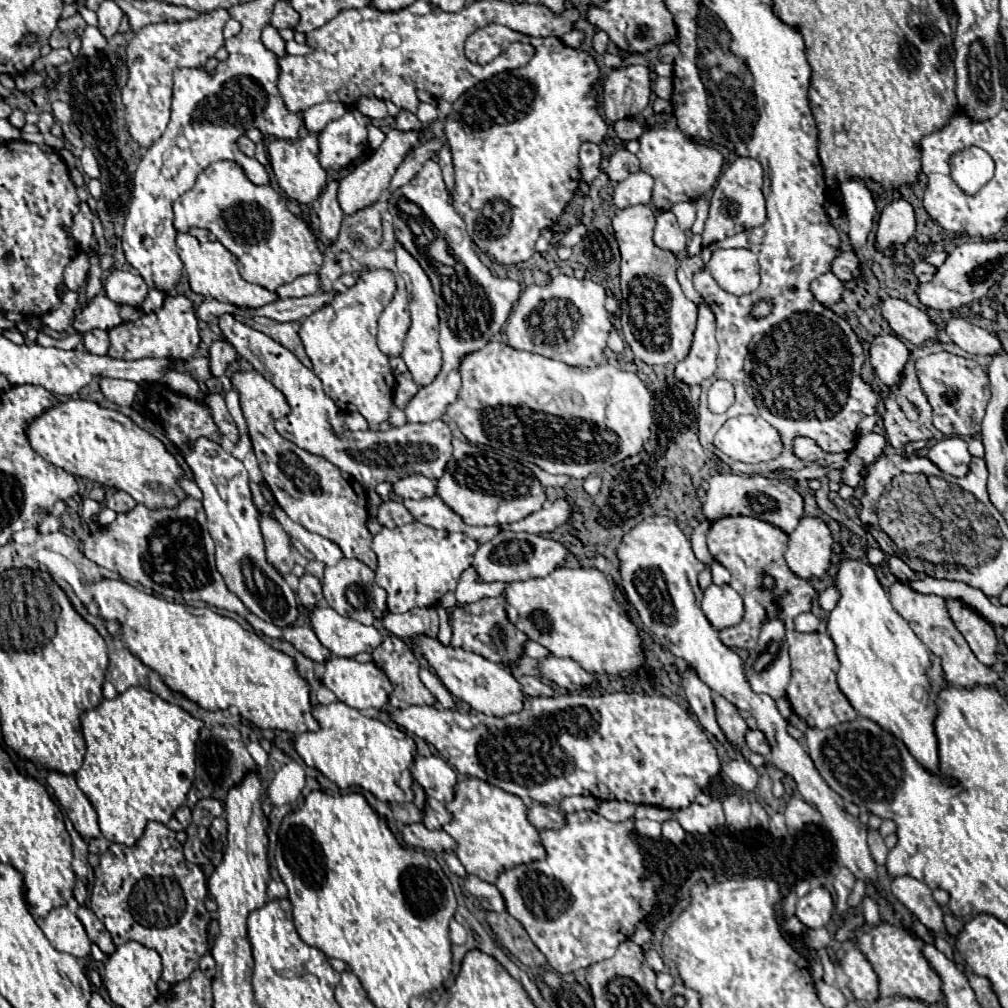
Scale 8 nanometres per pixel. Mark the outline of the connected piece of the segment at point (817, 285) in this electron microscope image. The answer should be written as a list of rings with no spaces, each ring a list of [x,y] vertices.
[[[823,273],[811,283],[811,293],[823,305],[837,303],[841,299],[841,291],[843,291],[843,283],[833,273]]]

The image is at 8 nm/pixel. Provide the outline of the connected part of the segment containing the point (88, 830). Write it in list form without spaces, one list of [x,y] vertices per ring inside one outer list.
[[[53,771],[47,775],[47,783],[53,789],[53,795],[59,801],[59,805],[63,807],[65,815],[71,819],[73,827],[79,831],[79,835],[83,839],[101,837],[97,813],[91,807],[89,799],[83,795],[83,791],[77,787],[75,779]]]

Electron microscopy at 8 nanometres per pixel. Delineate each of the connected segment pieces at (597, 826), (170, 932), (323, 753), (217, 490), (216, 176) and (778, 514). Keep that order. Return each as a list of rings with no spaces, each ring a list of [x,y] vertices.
[[[593,811],[565,813],[565,825],[561,829],[541,831],[541,843],[547,851],[545,859],[515,865],[497,877],[495,887],[505,899],[507,913],[523,925],[535,947],[557,973],[573,973],[591,963],[609,959],[617,945],[629,939],[635,925],[653,909],[655,889],[661,879],[647,871],[633,835],[635,823],[631,819],[613,823]]]
[[[151,821],[145,827],[143,837],[133,847],[113,843],[101,855],[101,863],[95,869],[95,883],[91,889],[89,907],[103,921],[115,945],[137,941],[149,949],[155,949],[163,959],[163,979],[171,985],[177,985],[185,981],[193,973],[193,969],[199,967],[199,959],[209,949],[207,925],[211,921],[211,915],[205,909],[205,897],[207,897],[207,881],[201,867],[189,863],[183,857],[181,843],[175,839],[175,833],[171,829],[159,825],[157,821]]]
[[[345,703],[315,705],[313,715],[319,723],[319,733],[301,733],[293,739],[293,747],[307,767],[317,769],[339,789],[359,787],[373,793],[379,801],[403,803],[413,801],[409,765],[413,761],[415,743],[397,727],[389,727],[379,719],[361,715]]]
[[[199,437],[179,447],[189,465],[195,483],[203,491],[203,509],[209,521],[209,533],[217,549],[217,569],[227,587],[245,603],[245,607],[259,619],[277,627],[295,625],[299,619],[297,593],[285,579],[267,563],[263,535],[259,529],[259,513],[251,501],[249,477],[239,459],[229,455],[219,443]]]
[[[235,161],[211,163],[193,185],[191,191],[173,203],[175,229],[187,233],[191,227],[211,231],[217,241],[233,253],[239,273],[245,281],[275,291],[279,285],[291,283],[301,275],[319,273],[323,255],[317,237],[301,219],[297,219],[277,189],[271,185],[255,185]]]
[[[717,473],[709,479],[709,489],[705,493],[703,515],[709,521],[727,517],[727,515],[749,515],[755,519],[763,519],[785,533],[791,533],[803,517],[803,499],[801,495],[787,483],[779,479],[767,479],[761,475],[735,475],[735,473]]]

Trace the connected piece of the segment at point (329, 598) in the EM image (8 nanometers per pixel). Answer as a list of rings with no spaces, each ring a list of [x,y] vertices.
[[[343,557],[337,565],[325,567],[325,577],[321,581],[323,597],[331,609],[335,609],[343,617],[351,617],[363,625],[371,625],[381,617],[385,609],[385,593],[375,585],[375,573],[365,563],[357,559]]]

